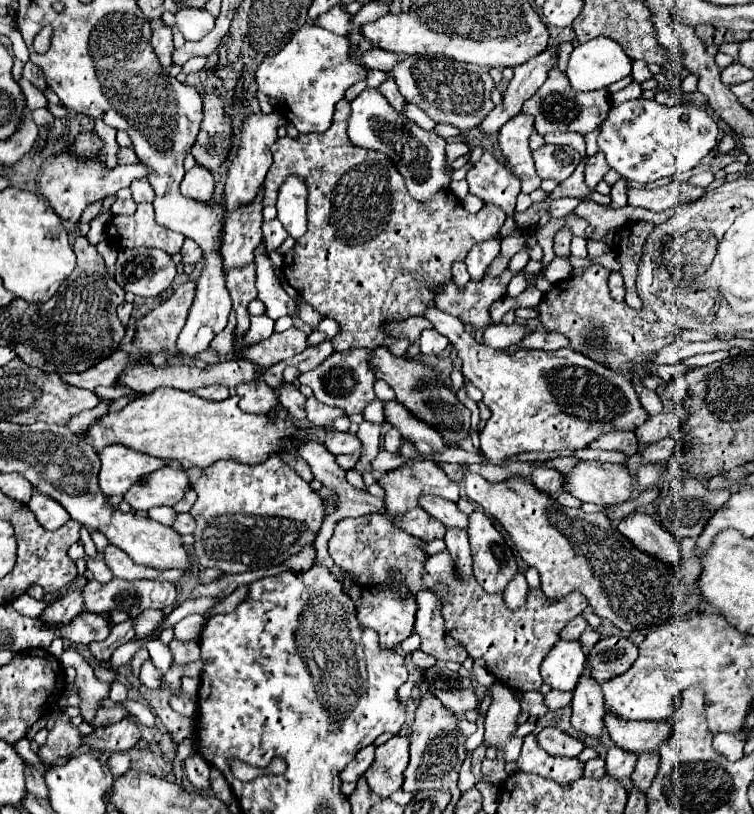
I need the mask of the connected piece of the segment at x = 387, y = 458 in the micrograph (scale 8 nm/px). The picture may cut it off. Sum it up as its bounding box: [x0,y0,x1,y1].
[369,449,406,473]

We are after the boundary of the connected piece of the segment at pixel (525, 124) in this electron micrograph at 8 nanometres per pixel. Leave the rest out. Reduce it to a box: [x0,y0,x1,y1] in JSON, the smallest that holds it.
[499,114,541,194]

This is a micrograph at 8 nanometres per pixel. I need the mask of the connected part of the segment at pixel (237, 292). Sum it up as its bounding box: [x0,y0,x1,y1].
[225,262,257,336]

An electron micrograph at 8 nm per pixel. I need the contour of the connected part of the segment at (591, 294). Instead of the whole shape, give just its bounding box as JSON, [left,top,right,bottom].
[537,264,679,376]

